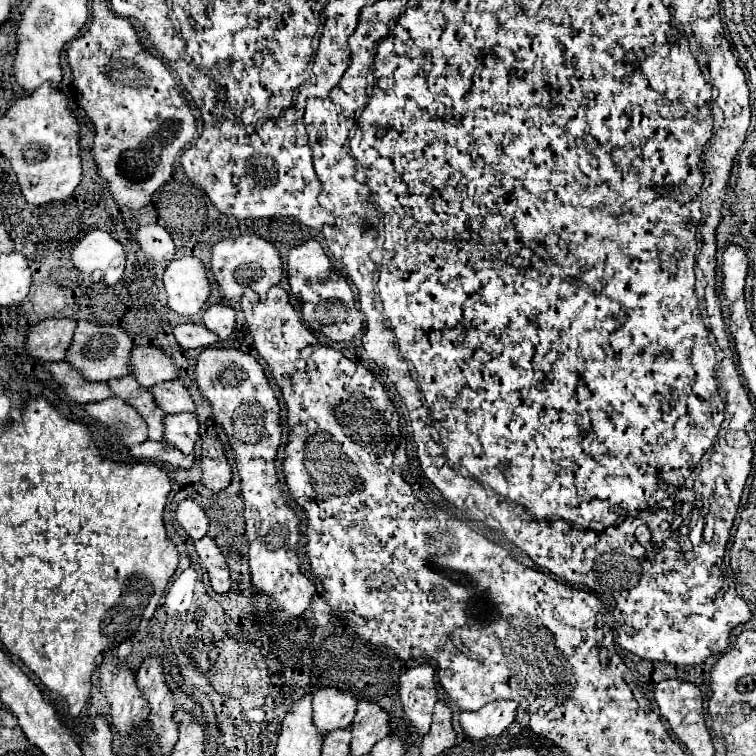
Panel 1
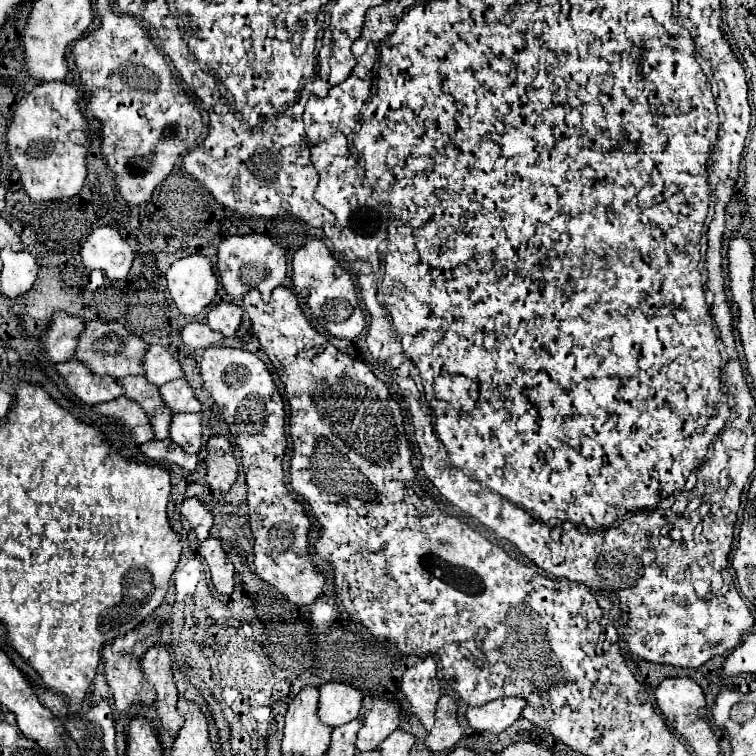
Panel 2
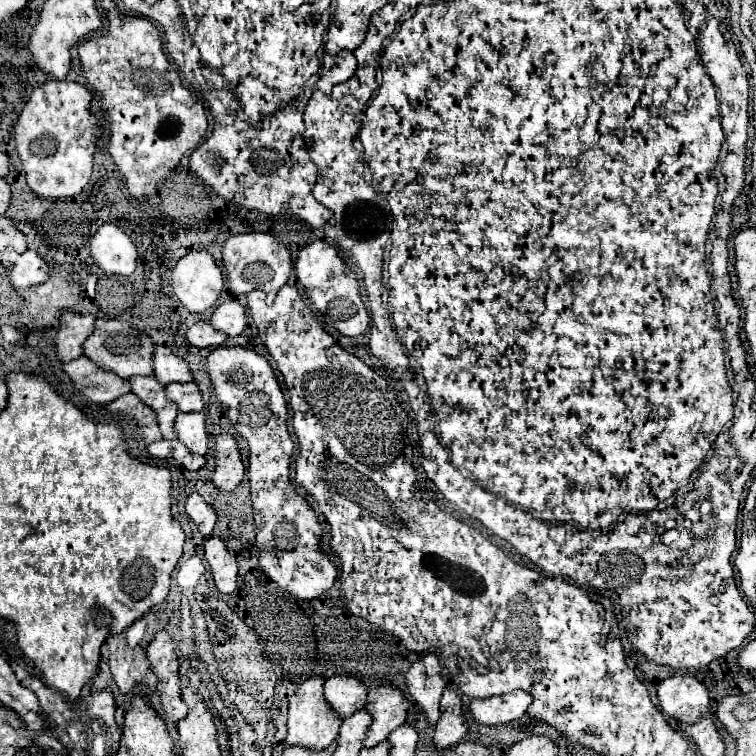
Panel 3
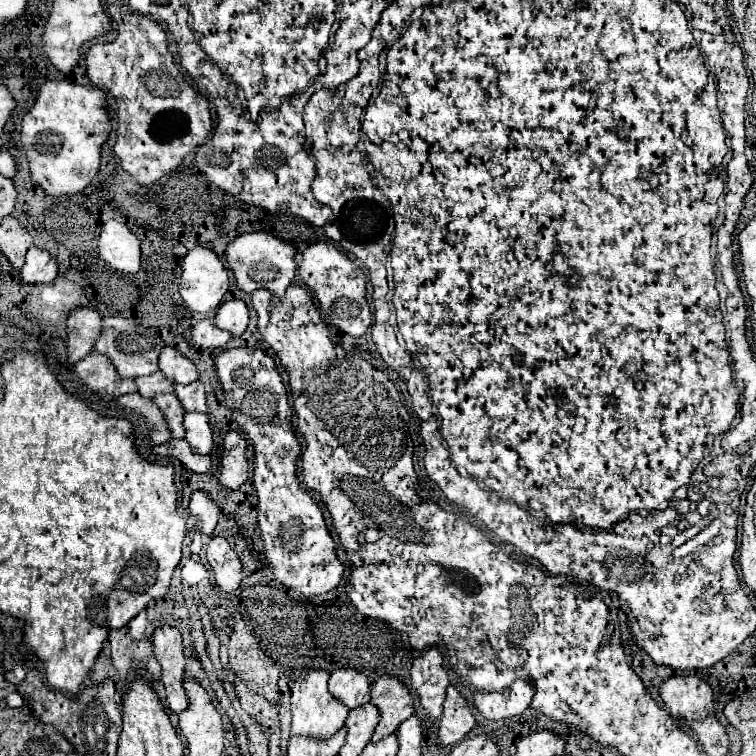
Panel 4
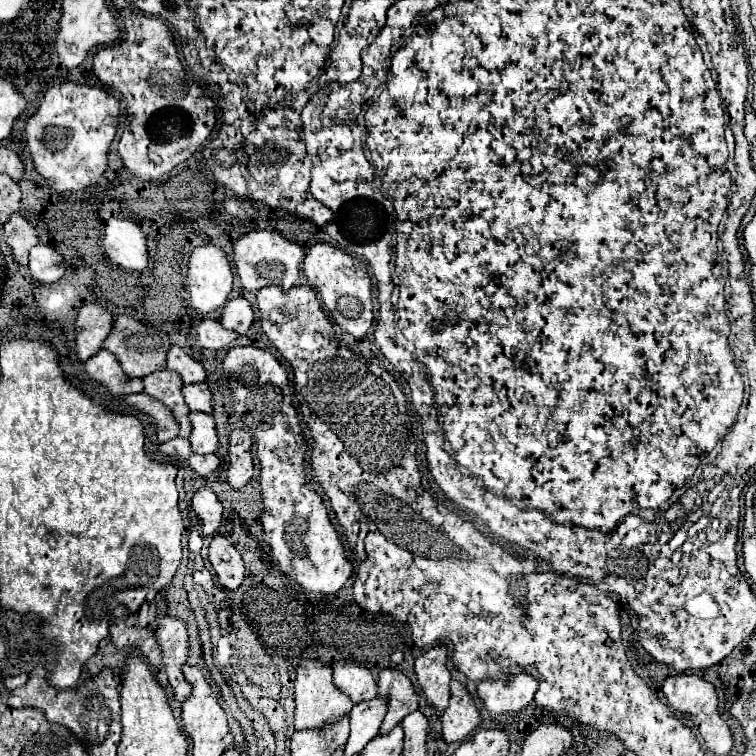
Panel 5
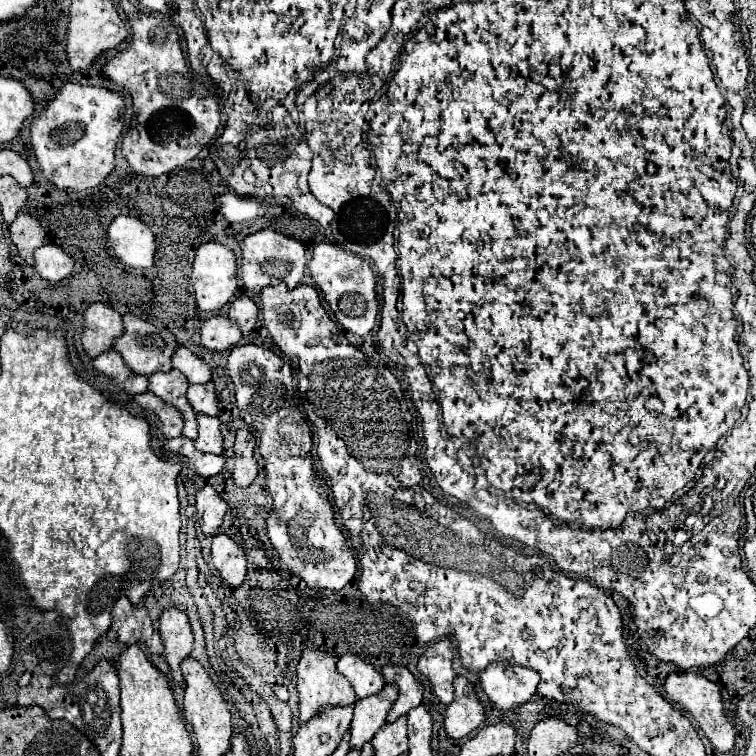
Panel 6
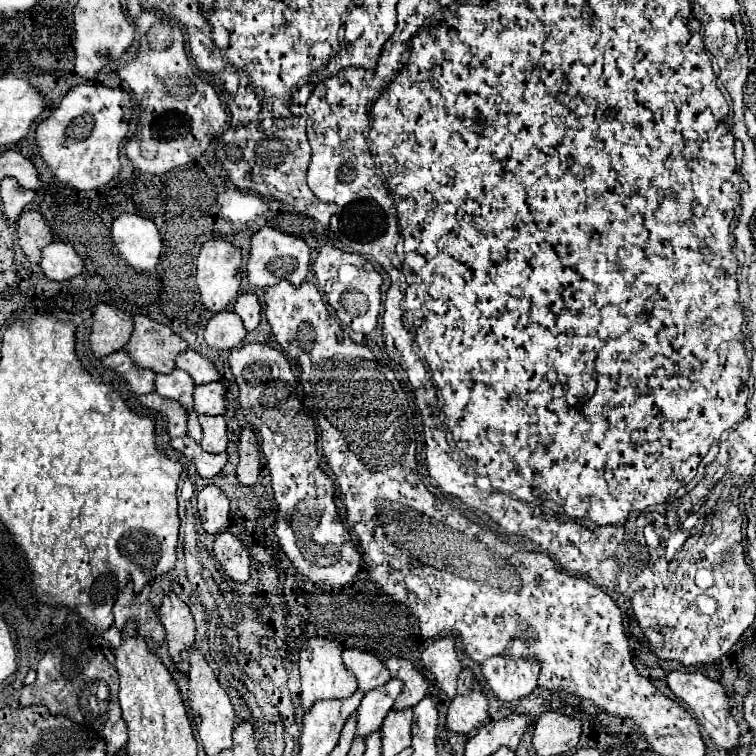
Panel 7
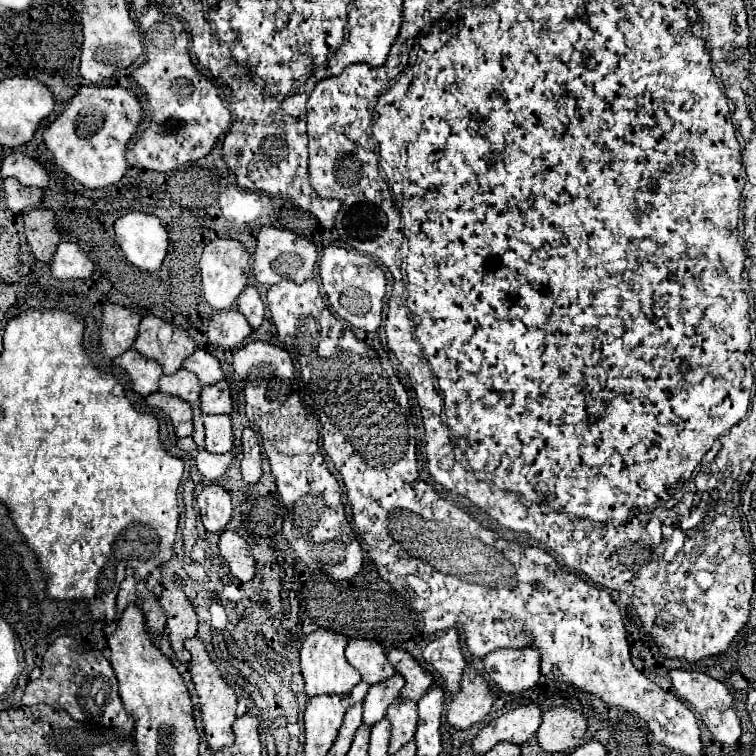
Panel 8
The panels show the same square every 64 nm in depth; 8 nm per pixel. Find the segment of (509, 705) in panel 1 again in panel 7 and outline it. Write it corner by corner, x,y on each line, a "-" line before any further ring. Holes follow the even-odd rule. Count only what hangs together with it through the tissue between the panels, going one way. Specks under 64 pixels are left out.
492,656
484,660
482,672
498,700
512,702
528,696
536,688
540,664
532,658

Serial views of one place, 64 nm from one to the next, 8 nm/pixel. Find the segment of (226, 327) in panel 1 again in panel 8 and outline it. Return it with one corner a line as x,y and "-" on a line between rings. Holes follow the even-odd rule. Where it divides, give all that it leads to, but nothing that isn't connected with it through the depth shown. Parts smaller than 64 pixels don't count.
248,286
238,298
238,310
248,318
252,328
258,328
264,320
264,302
260,298
258,288

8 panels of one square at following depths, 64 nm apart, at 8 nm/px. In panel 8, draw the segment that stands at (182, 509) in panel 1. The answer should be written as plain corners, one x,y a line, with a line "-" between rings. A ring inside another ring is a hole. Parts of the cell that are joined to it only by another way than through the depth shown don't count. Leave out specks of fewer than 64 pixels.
218,484
204,486
204,490
198,496
198,508
200,508
202,522
204,522
206,530
210,530
210,532
224,530
224,526
232,518
230,494

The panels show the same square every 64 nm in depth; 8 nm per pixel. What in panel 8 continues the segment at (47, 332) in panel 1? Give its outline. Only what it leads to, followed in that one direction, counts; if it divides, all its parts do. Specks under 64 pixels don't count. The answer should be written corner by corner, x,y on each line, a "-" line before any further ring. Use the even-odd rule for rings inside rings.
108,304
102,318
102,352
110,358
116,358
130,350
136,340
140,320
142,316
138,312
118,304

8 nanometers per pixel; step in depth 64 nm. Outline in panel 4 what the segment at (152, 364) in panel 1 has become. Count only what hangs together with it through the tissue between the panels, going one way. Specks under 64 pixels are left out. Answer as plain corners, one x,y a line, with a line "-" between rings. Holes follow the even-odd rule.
166,346
160,354
160,370
178,384
190,384
198,380
198,370
192,360
182,356
174,346

